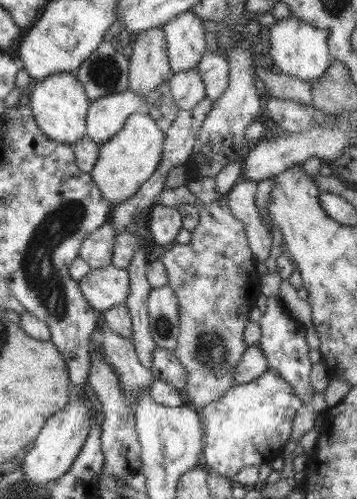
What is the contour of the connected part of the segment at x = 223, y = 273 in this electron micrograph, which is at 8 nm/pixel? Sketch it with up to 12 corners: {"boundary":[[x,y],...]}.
{"boundary":[[223,196],[161,262],[179,303],[184,396],[219,400],[260,289]]}

